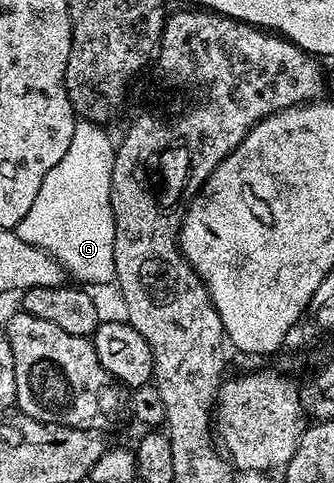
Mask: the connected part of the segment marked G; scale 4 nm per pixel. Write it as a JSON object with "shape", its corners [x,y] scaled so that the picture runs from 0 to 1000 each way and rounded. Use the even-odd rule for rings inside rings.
{"shape":[[[234,246],[231,269],[219,280],[216,302],[207,306],[189,335],[177,344],[165,344],[153,352],[153,360],[141,360],[141,369],[129,377],[129,385],[117,393],[117,410],[105,410],[105,427],[93,427],[93,435],[81,443],[81,451],[69,451],[48,468],[48,484],[57,493],[69,493],[69,501],[81,501],[93,509],[108,513],[123,513],[129,520],[147,524],[147,528],[162,530],[177,545],[183,545],[186,555],[195,557],[198,565],[210,573],[219,571],[246,590],[254,588],[338,588],[344,580],[344,476],[350,474],[350,462],[338,449],[338,333],[344,329],[344,290],[323,282],[317,267],[299,257],[278,257],[266,248]]]}

